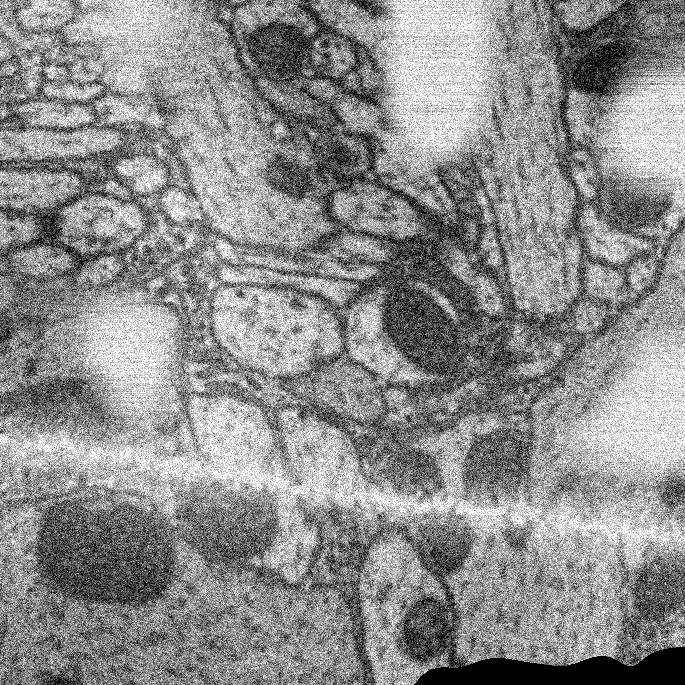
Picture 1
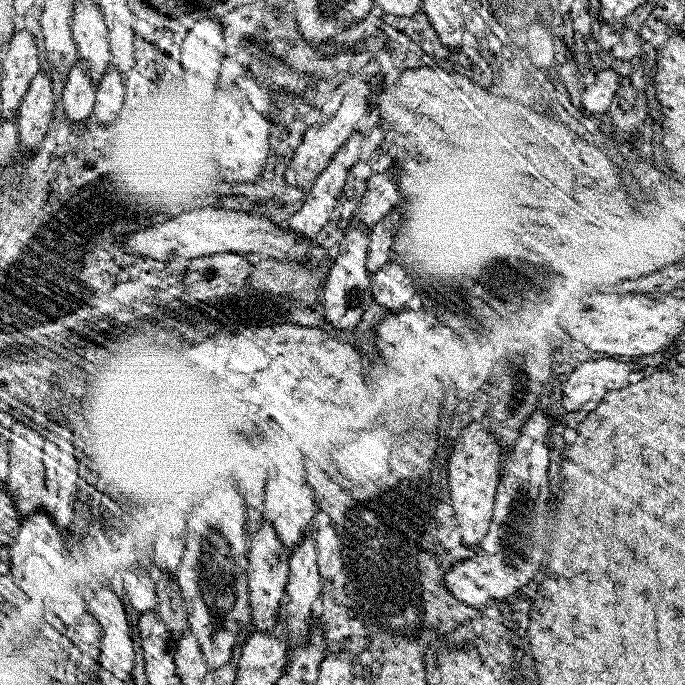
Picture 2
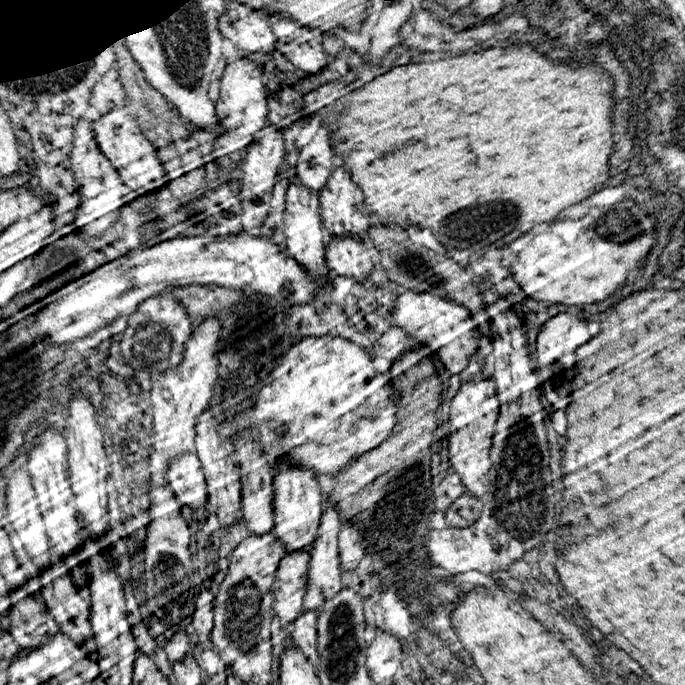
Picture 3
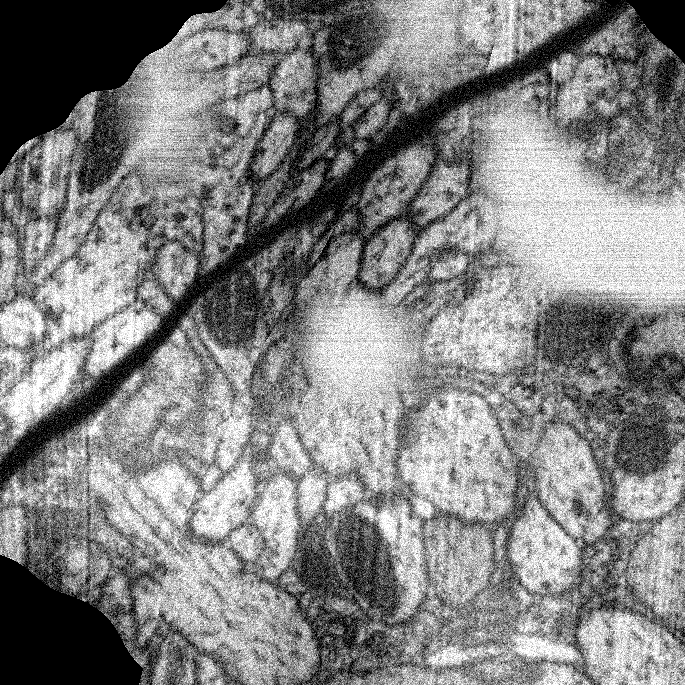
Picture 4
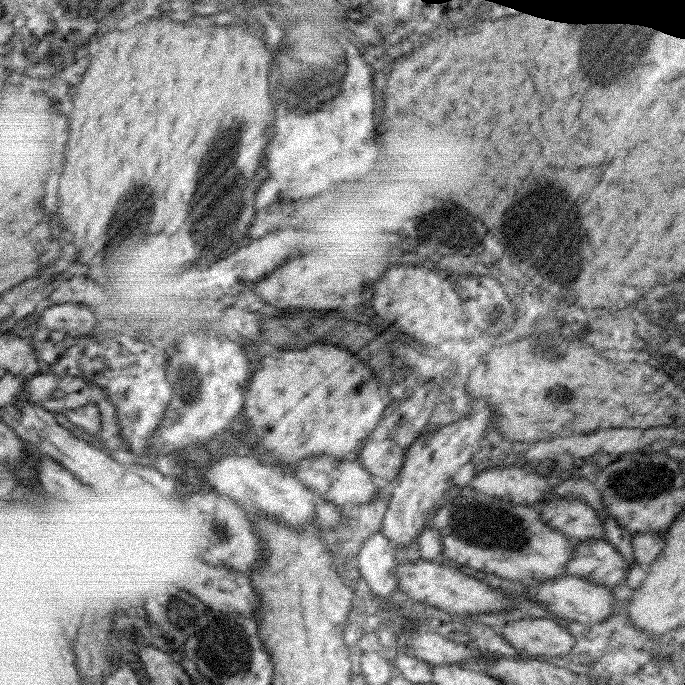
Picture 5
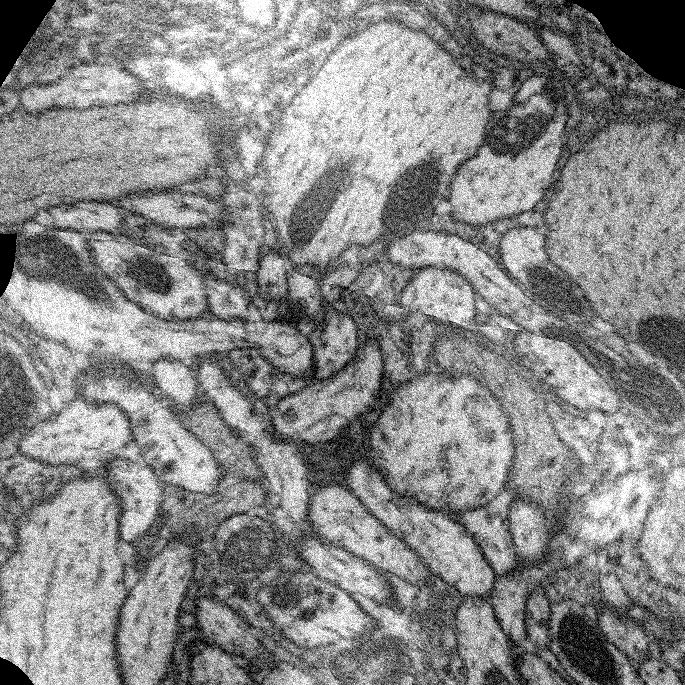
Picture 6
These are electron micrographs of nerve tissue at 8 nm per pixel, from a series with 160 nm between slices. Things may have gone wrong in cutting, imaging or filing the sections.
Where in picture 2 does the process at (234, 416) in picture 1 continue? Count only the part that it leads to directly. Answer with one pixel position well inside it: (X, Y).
(474, 471)

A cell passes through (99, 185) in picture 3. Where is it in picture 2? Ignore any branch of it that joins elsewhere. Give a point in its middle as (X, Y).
(202, 51)

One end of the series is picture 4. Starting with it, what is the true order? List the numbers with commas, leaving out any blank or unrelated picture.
4, 1, 5, 6, 3, 2

